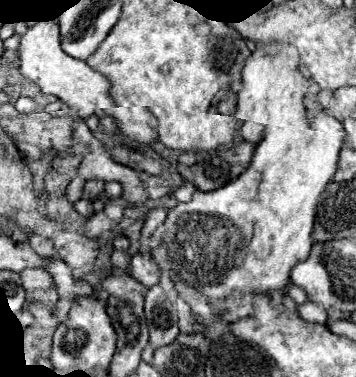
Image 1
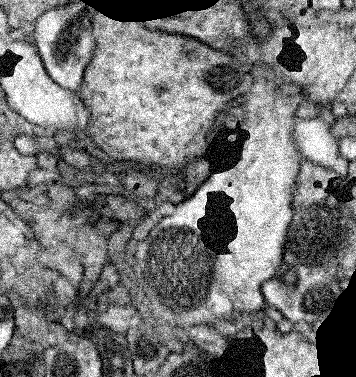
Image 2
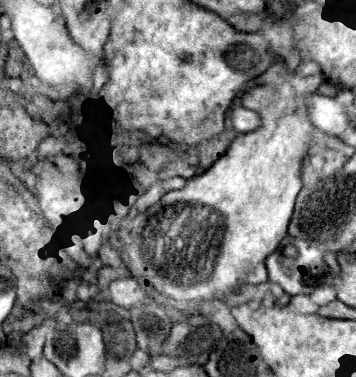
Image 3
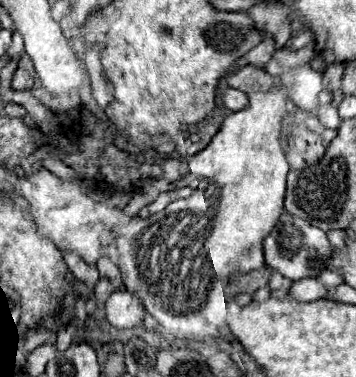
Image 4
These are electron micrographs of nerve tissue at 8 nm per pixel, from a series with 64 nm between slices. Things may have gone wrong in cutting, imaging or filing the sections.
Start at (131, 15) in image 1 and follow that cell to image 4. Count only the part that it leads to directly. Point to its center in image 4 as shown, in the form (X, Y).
(154, 33)

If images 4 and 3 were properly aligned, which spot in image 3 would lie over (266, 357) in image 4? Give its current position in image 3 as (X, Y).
(271, 360)

